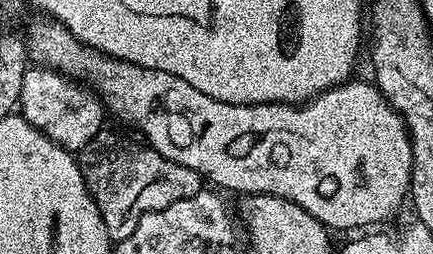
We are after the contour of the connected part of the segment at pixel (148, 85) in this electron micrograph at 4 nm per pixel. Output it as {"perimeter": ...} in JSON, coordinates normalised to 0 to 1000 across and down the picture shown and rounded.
{"perimeter":[[[102,63],[90,75],[95,87],[83,87],[74,102],[74,154],[62,154],[60,193],[65,205],[65,224],[72,232],[81,256],[92,264],[111,264],[120,276],[129,276],[134,287],[148,295],[157,311],[173,311],[176,323],[192,331],[196,343],[210,343],[212,354],[219,358],[224,382],[231,386],[231,398],[238,402],[238,421],[242,437],[252,453],[259,449],[270,465],[277,480],[289,480],[296,496],[307,496],[314,512],[326,512],[328,524],[335,528],[330,539],[337,547],[339,571],[349,575],[351,587],[363,591],[374,614],[383,614],[397,638],[409,638],[411,646],[420,646],[430,661],[448,661],[448,677],[457,677],[473,705],[480,701],[492,736],[506,740],[510,752],[529,756],[527,748],[538,748],[545,760],[545,772],[580,772],[584,764],[621,764],[624,772],[642,772],[644,780],[658,780],[661,787],[670,787],[679,803],[688,803],[688,819],[697,819],[707,835],[716,835],[716,850],[725,850],[725,866],[734,866],[744,878],[744,886],[758,894],[760,909],[776,913],[776,906],[822,906],[813,913],[831,913],[843,898],[868,898],[875,874],[887,874],[894,858],[905,858],[915,839],[924,827],[924,807],[935,807],[938,783],[947,764],[947,736],[952,724],[952,559],[942,547],[942,508],[933,496],[933,480],[924,465],[924,449],[919,437],[905,421],[896,398],[882,378],[882,362],[857,323],[822,323],[824,315],[806,315],[794,327],[792,339],[774,339],[769,354],[755,354],[753,362],[744,362],[730,386],[716,390],[716,398],[700,409],[667,409],[661,402],[607,402],[605,409],[587,409],[584,417],[561,417],[559,409],[522,409],[520,402],[506,402],[503,394],[494,394],[485,378],[476,378],[476,362],[457,362],[457,346],[446,346],[441,331],[430,331],[430,315],[411,315],[411,299],[393,299],[393,283],[374,283],[372,276],[349,276],[346,268],[326,268],[323,260],[312,260],[305,244],[286,244],[279,228],[256,228],[249,213],[236,213],[226,197],[212,197],[203,181],[194,181],[187,173],[178,150],[162,122],[155,118],[139,87],[122,87],[118,71]]]}

